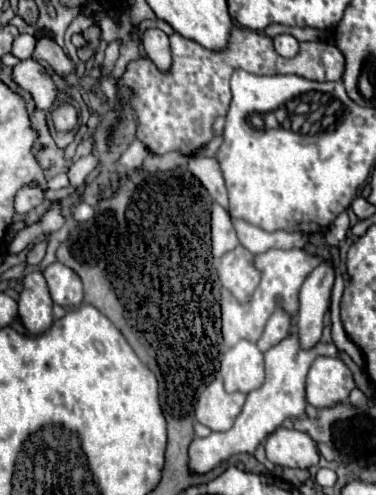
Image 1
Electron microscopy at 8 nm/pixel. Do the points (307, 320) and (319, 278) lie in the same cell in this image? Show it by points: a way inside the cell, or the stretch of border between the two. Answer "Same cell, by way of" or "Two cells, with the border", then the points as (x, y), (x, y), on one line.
Same cell, by way of (311, 299)

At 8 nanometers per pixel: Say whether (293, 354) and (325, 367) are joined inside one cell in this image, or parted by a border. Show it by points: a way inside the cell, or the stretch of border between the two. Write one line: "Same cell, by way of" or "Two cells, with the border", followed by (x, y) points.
Two cells, with the border (307, 405), (305, 395), (305, 381), (309, 369), (311, 368), (311, 365), (314, 363), (314, 360), (318, 358), (318, 356), (339, 357)

